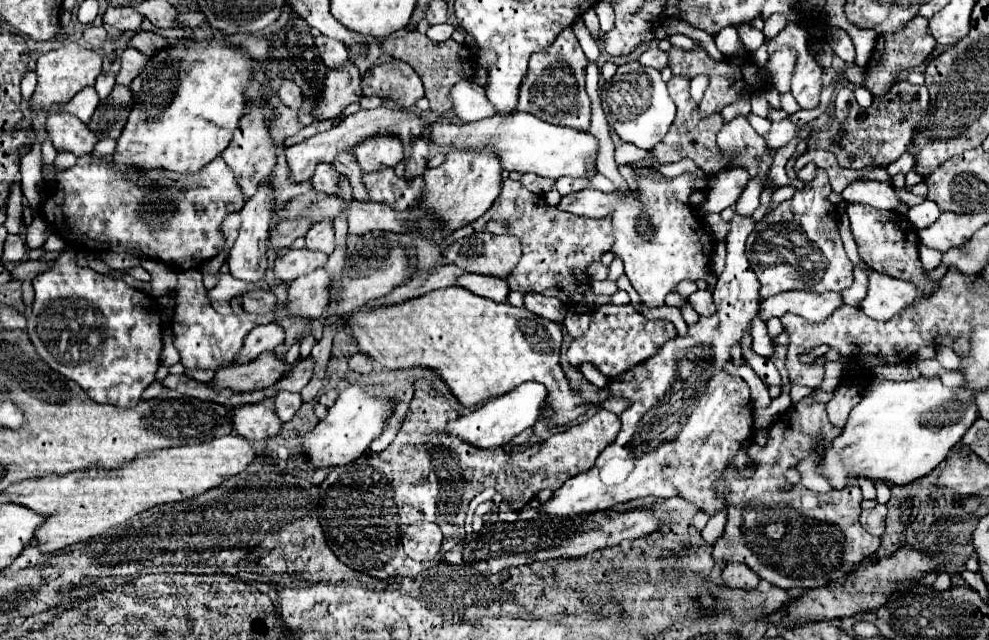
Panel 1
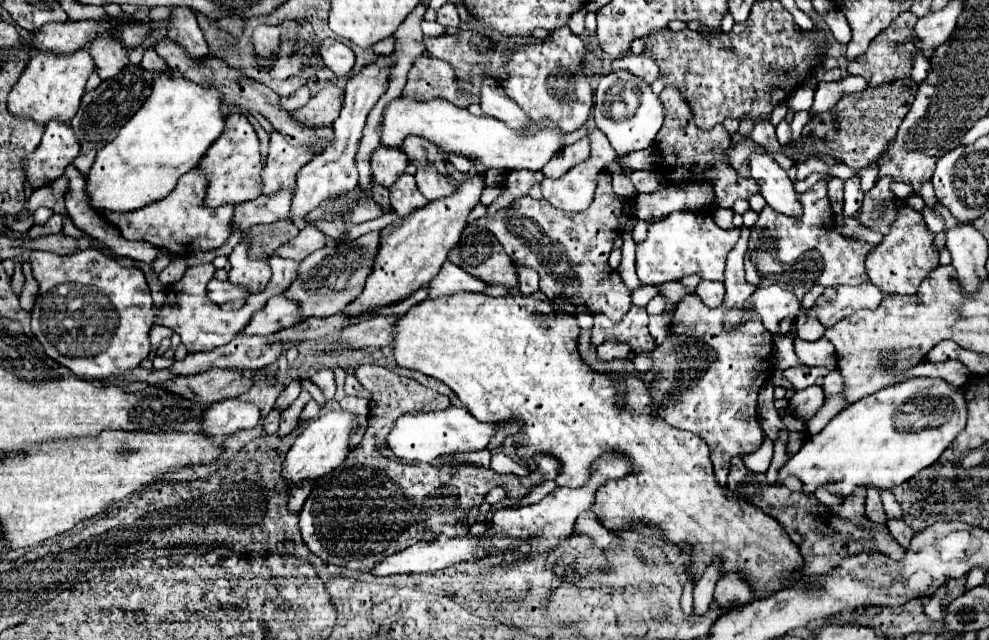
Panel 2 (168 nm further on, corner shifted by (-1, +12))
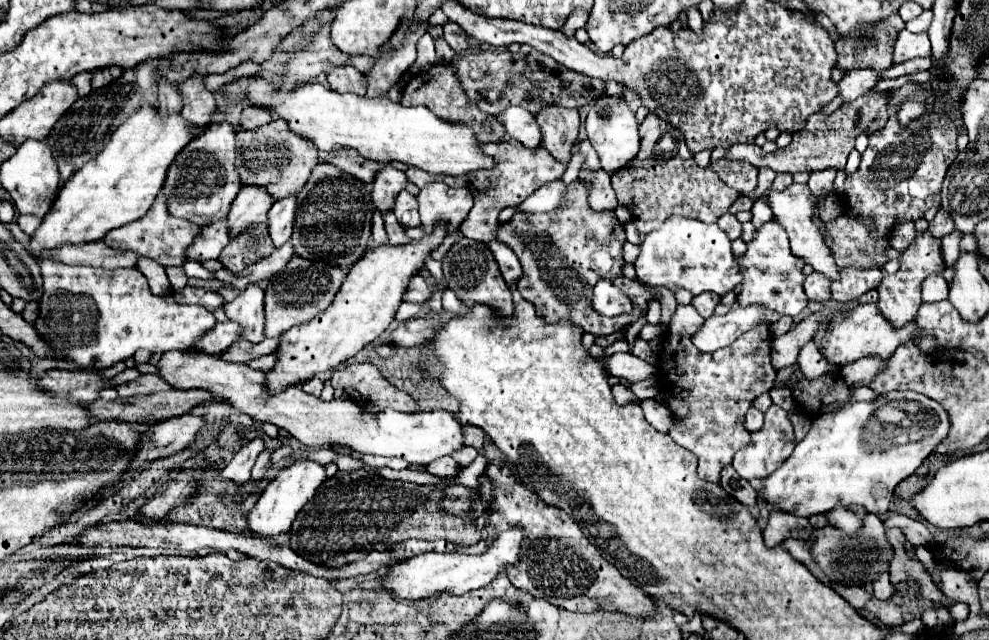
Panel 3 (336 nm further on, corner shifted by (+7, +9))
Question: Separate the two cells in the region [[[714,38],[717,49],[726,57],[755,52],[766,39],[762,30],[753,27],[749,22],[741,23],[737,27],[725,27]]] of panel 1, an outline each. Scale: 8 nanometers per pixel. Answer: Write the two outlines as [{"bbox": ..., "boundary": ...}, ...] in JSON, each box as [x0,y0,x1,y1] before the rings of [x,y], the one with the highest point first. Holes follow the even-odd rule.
[{"bbox":[737,22,766,54],"boundary":[[[749,22],[741,23],[740,26],[737,26],[737,31],[739,39],[741,39],[749,54],[755,52],[765,42],[766,37],[762,30],[753,27]]]},{"bbox":[714,27,748,57],"boundary":[[[725,27],[725,29],[721,29],[714,38],[717,49],[726,57],[742,56],[748,53],[745,45],[743,45],[743,42],[739,39],[737,27]]]}]

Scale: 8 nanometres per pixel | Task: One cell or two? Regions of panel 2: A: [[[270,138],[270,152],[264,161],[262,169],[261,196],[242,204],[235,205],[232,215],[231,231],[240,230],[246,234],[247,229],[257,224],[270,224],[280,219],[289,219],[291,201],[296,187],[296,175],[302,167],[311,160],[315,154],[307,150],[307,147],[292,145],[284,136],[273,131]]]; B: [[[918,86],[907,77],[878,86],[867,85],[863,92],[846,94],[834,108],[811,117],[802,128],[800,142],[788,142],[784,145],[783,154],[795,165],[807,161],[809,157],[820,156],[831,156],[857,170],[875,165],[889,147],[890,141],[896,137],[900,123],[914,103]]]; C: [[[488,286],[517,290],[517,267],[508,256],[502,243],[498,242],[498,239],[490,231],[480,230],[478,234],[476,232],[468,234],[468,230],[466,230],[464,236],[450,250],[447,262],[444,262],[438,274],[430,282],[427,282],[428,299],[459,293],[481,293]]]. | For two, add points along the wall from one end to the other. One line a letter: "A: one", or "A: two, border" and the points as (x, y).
A: two, border (293, 191), (280, 189), (271, 194), (261, 195)
B: one
C: two, border (447, 261), (452, 261), (488, 285)

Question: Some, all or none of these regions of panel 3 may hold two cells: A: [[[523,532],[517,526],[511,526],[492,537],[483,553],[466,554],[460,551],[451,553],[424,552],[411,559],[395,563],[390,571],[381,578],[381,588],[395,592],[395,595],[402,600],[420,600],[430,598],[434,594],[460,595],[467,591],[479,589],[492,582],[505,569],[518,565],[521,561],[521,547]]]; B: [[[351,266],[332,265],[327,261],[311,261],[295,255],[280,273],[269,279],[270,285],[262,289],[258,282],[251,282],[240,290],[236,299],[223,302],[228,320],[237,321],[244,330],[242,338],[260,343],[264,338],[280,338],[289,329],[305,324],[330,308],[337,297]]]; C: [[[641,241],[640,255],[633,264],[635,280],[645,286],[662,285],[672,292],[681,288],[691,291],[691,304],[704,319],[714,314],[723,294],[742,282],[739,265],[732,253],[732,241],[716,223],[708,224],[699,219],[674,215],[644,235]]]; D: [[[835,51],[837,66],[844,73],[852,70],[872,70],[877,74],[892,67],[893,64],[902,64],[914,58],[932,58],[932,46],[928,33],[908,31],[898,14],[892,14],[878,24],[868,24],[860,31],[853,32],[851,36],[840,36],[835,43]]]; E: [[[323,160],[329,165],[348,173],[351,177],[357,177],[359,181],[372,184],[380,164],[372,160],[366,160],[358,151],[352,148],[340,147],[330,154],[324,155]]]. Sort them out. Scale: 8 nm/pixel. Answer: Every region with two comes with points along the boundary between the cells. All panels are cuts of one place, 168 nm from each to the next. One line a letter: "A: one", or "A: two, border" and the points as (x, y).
A: one
B: two, border (265, 291), (263, 328), (263, 335), (265, 337)
C: two, border (693, 296), (704, 291), (716, 292), (720, 296)
D: two, border (904, 27), (895, 38), (892, 47), (894, 63)
E: one

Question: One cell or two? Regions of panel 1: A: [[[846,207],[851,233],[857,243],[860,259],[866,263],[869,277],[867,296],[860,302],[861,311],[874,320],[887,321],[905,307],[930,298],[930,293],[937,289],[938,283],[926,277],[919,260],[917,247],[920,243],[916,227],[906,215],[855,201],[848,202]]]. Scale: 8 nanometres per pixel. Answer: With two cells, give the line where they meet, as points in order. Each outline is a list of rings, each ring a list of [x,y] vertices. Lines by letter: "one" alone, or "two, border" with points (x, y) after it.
A: two, border (867, 268), (869, 267), (893, 277), (910, 281), (929, 293)

